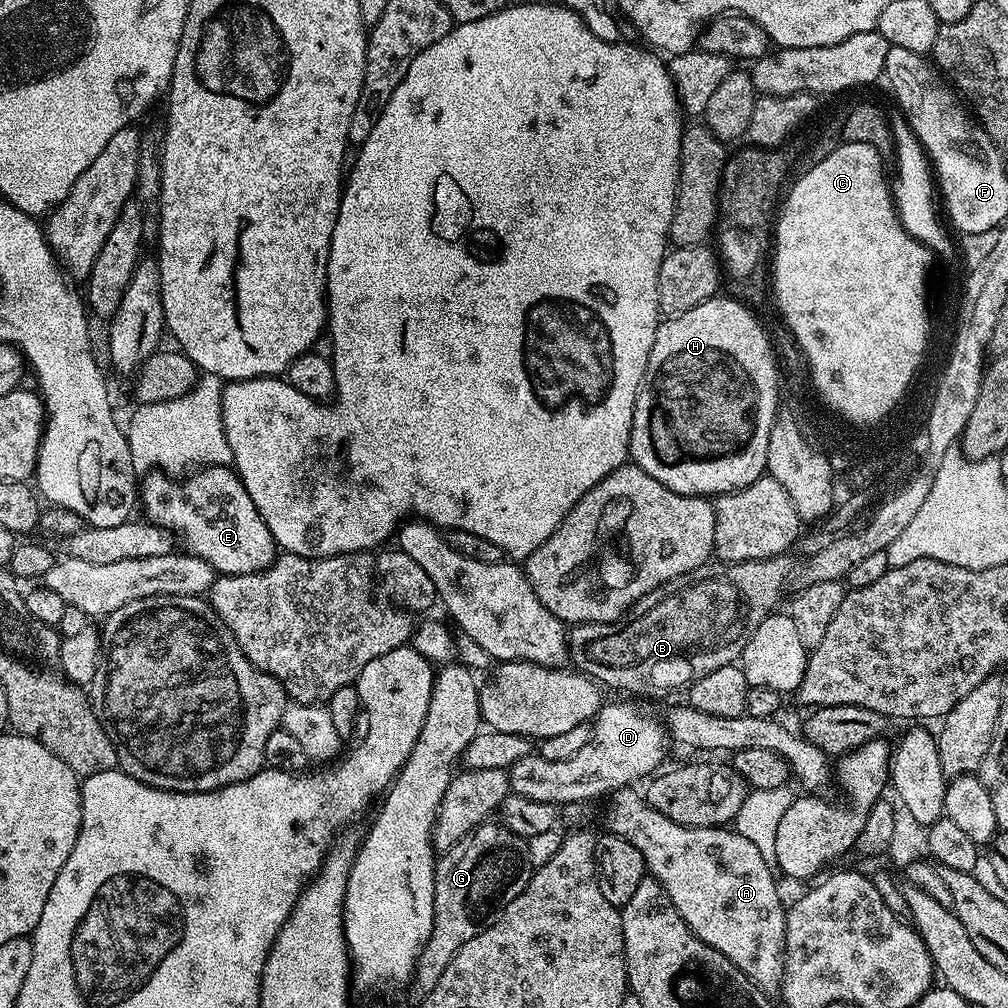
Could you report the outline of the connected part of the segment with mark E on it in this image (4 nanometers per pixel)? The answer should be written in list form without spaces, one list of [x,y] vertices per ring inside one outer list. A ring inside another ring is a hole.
[[[211,464],[210,467],[193,471],[183,478],[173,478],[169,473],[153,470],[139,481],[138,500],[142,508],[144,504],[143,515],[151,523],[167,528],[173,537],[178,538],[179,543],[180,540],[184,543],[181,545],[187,551],[210,562],[210,566],[221,576],[254,574],[263,568],[269,568],[276,561],[276,539],[270,534],[266,522],[262,522],[250,494],[246,494],[246,486],[242,486],[240,477],[231,467]]]

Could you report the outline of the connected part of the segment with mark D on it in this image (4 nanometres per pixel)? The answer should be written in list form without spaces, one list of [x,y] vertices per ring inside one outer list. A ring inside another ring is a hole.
[[[608,702],[597,712],[591,725],[590,742],[570,758],[551,760],[533,754],[514,762],[514,766],[507,769],[511,791],[518,796],[557,806],[580,804],[583,800],[607,797],[619,788],[635,785],[635,780],[643,781],[661,767],[659,764],[664,760],[664,747],[670,744],[670,736],[661,721],[659,724],[642,709],[632,704]]]

